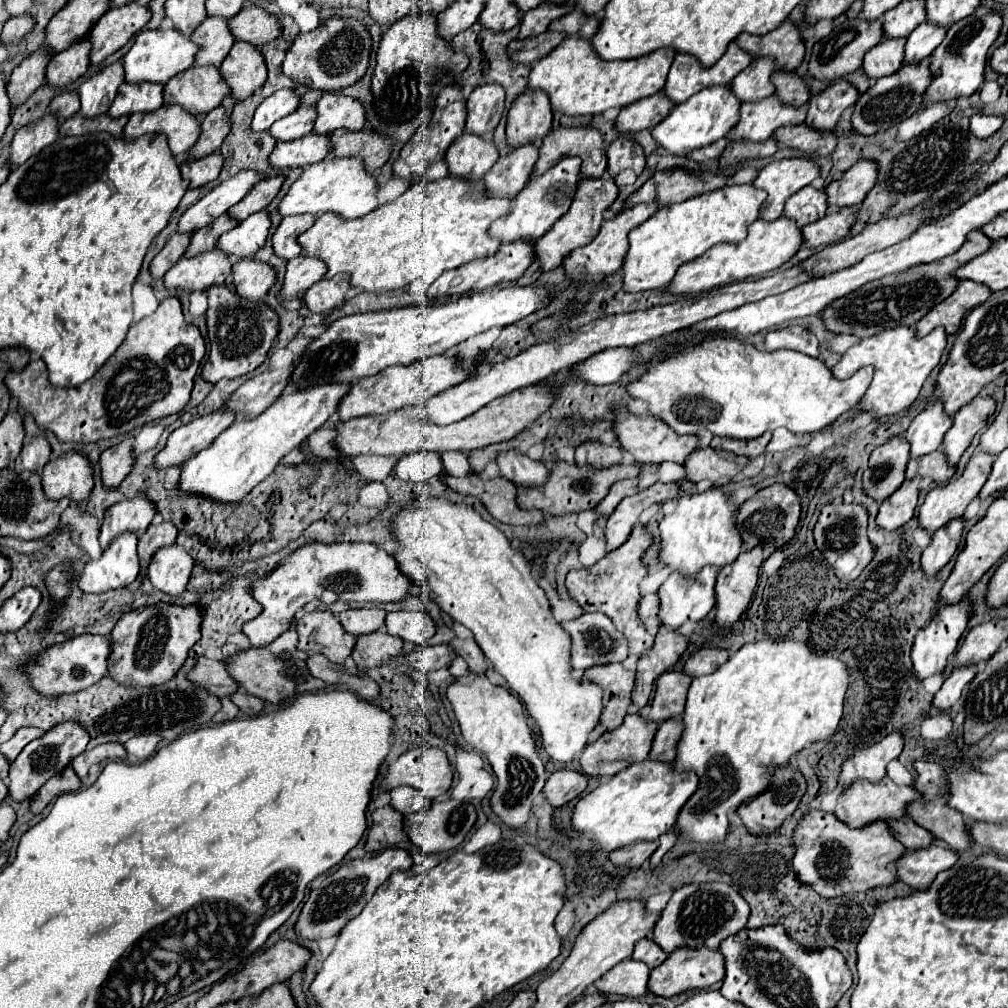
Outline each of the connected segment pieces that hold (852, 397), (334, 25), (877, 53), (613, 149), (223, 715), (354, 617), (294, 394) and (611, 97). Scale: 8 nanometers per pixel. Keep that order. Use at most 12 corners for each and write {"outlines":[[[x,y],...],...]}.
{"outlines":[[[729,336],[675,346],[627,392],[677,434],[817,432],[871,384]],[[331,16],[297,36],[283,74],[321,92],[369,68],[363,22]],[[885,38],[865,54],[871,82],[895,74],[905,56],[905,38]],[[617,138],[607,148],[607,172],[615,178],[631,168],[641,174],[645,154],[639,142]],[[221,700],[221,710],[213,722],[227,722],[239,716],[239,708],[229,700]],[[381,608],[345,610],[341,626],[353,634],[369,634],[385,624]],[[349,382],[283,392],[183,464],[179,488],[243,500],[337,412]],[[569,36],[529,74],[553,110],[601,114],[657,94],[673,50],[601,62]]]}

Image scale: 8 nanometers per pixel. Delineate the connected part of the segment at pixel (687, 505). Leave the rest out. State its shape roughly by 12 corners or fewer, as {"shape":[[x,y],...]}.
{"shape":[[719,488],[679,498],[659,524],[665,566],[693,578],[741,552]]}

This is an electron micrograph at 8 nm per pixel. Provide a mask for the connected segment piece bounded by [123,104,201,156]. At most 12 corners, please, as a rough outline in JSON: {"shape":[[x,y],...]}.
{"shape":[[181,106],[133,114],[127,140],[165,132],[175,156],[187,154],[201,134],[201,118]]}

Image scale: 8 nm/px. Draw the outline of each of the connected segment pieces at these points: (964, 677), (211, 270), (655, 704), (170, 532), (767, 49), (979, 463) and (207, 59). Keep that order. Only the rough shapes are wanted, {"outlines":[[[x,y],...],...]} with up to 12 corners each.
{"outlines":[[[975,664],[953,668],[933,706],[949,710],[975,678]],[[223,250],[181,258],[163,276],[167,288],[207,290],[231,276]],[[689,674],[659,676],[647,720],[681,718]],[[165,520],[139,536],[141,574],[155,550],[175,544],[177,528]],[[785,20],[771,34],[739,34],[753,58],[773,56],[781,70],[805,58],[799,28]],[[977,450],[957,480],[933,488],[919,508],[929,534],[963,516],[995,456]],[[207,16],[191,38],[195,66],[221,66],[235,44],[227,18]]]}

